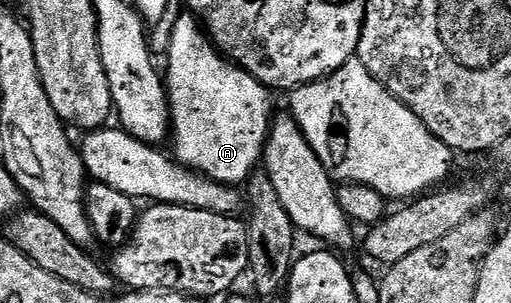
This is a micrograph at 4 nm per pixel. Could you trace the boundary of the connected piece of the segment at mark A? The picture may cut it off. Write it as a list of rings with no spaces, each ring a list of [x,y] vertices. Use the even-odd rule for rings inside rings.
[[[195,16],[180,17],[172,25],[172,38],[168,41],[168,73],[166,69],[166,88],[168,91],[168,106],[172,112],[172,132],[170,134],[170,145],[176,148],[174,157],[179,164],[186,169],[193,169],[201,173],[204,177],[209,177],[212,181],[220,181],[223,185],[240,187],[245,184],[248,177],[261,164],[264,147],[268,144],[268,133],[272,130],[274,112],[272,113],[272,97],[268,86],[264,85],[254,75],[250,75],[241,69],[239,65],[228,60],[215,45],[212,44],[207,32],[202,28],[201,22]]]

